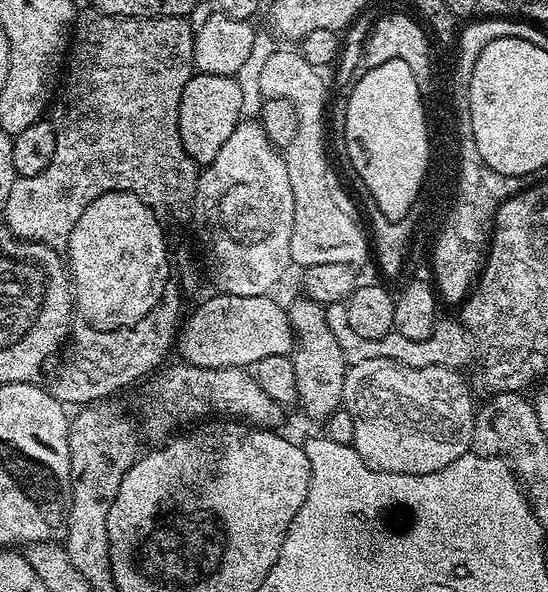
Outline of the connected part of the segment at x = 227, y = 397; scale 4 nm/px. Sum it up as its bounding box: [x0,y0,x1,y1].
[145,361,283,436]

